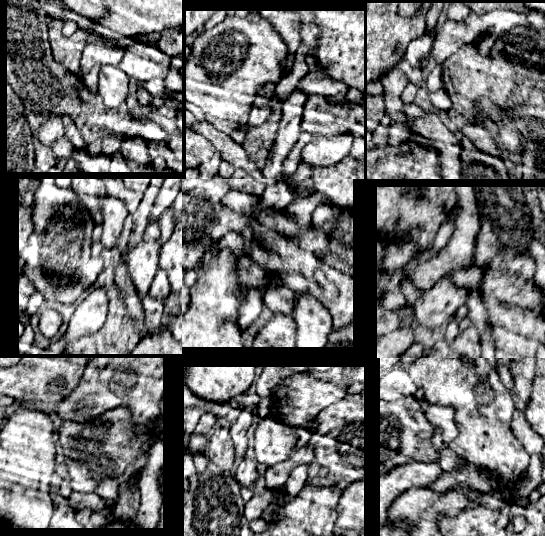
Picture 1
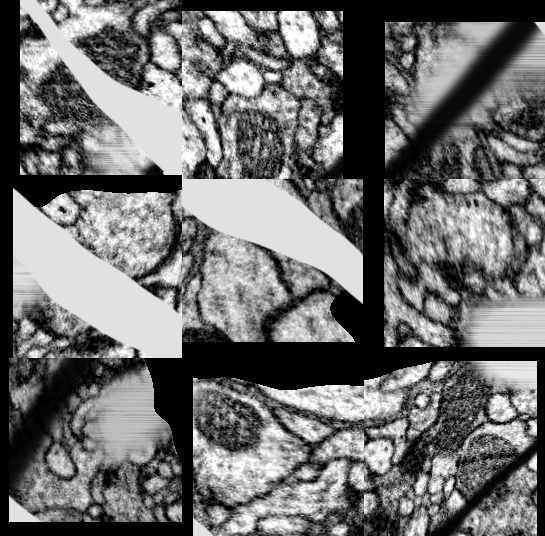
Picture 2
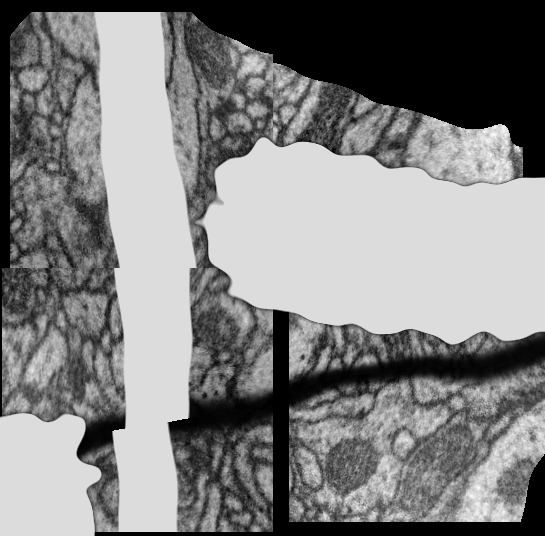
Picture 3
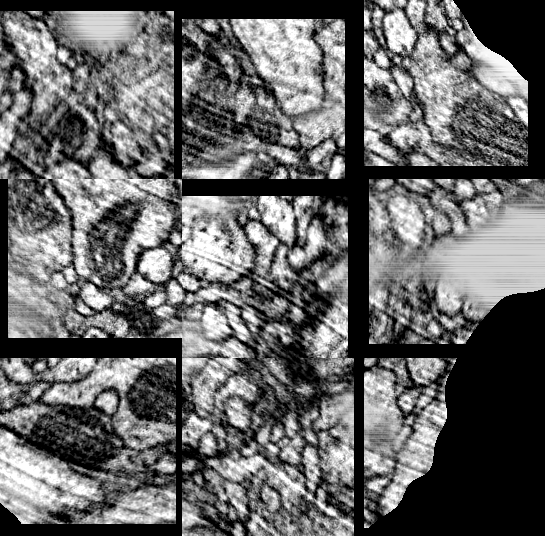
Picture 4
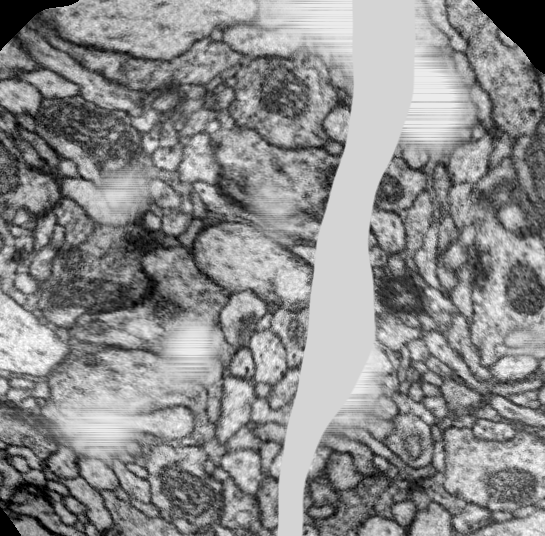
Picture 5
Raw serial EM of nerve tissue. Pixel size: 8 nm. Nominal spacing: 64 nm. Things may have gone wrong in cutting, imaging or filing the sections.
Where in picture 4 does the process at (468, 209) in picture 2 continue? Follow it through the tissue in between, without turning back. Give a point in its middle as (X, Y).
(155, 382)

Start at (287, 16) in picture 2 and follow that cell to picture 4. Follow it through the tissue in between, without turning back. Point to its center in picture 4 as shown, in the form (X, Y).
(153, 264)

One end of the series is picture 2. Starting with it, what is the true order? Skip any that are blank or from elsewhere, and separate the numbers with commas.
2, 1, 5, 3, 4

